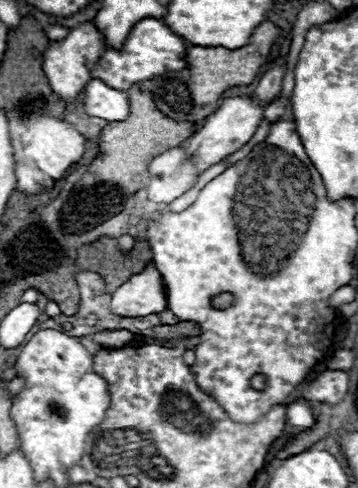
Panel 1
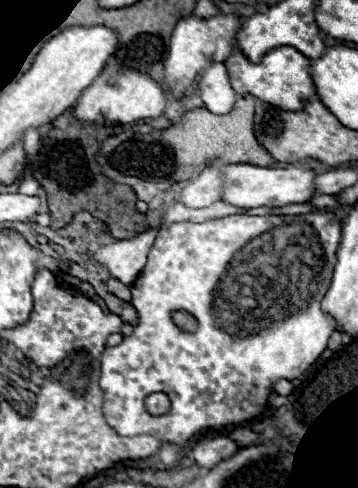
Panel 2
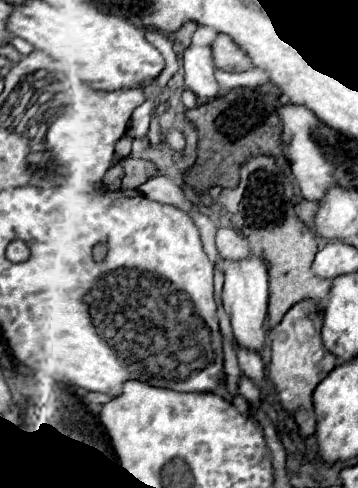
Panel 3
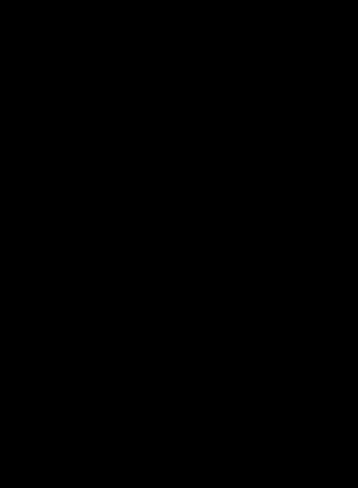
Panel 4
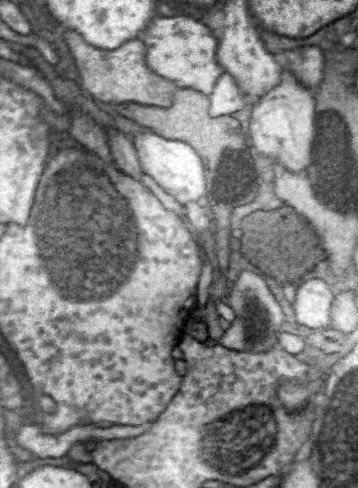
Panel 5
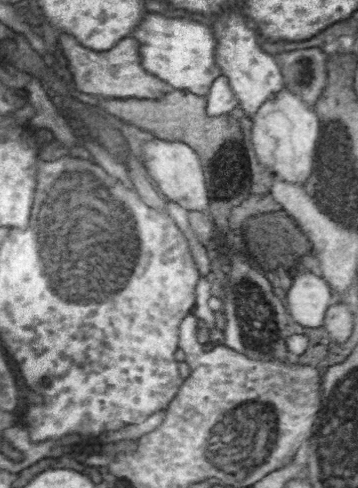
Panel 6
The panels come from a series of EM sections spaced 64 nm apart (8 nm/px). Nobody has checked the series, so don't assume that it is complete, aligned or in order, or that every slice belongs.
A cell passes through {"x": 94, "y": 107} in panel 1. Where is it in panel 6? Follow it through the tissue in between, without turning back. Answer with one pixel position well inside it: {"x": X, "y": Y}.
{"x": 220, "y": 100}

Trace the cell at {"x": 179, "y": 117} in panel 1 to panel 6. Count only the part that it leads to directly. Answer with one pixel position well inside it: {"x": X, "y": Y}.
{"x": 118, "y": 74}

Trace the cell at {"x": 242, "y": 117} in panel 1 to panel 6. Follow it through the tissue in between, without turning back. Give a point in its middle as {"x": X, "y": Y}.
{"x": 176, "y": 170}

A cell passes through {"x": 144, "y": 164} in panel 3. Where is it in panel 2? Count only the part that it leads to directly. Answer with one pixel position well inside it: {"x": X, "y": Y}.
{"x": 115, "y": 288}

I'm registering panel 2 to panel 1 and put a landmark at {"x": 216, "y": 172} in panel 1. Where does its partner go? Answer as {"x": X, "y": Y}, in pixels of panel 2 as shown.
{"x": 253, "y": 210}

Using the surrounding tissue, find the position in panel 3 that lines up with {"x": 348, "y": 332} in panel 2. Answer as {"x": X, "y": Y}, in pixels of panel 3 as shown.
{"x": 112, "y": 411}

